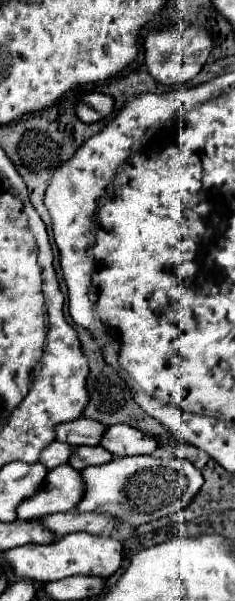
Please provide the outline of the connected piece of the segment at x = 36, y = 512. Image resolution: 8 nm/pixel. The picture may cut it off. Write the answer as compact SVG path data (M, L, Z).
M60 465L48 471L44 487L34 497L22 501L22 505L18 507L18 517L28 521L42 519L44 515L58 511L72 511L80 497L84 497L84 493L86 483L82 481L80 471L76 471L72 465Z

